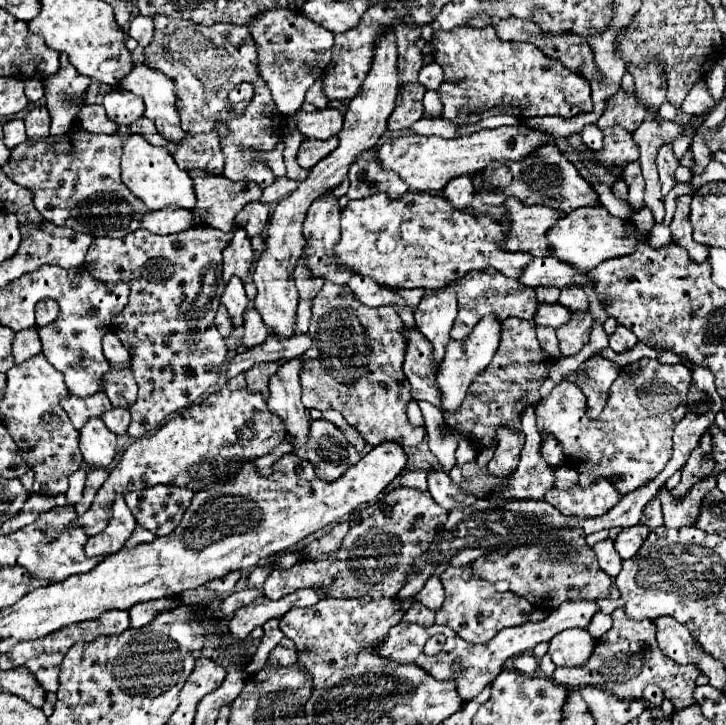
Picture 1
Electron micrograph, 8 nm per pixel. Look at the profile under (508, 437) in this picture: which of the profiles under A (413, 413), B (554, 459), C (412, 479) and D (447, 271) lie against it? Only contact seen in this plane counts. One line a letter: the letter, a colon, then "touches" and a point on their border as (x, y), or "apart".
A: apart
B: apart
C: apart
D: apart

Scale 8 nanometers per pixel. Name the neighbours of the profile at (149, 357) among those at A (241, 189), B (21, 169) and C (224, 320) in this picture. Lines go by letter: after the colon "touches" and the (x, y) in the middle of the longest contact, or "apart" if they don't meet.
A: touches (219, 229)
B: touches (142, 229)
C: touches (215, 324)

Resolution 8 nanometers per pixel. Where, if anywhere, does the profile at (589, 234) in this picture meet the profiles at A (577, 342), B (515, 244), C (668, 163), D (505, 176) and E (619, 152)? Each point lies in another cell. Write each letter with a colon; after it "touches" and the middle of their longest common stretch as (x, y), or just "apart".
A: apart
B: touches (549, 231)
C: apart
D: touches (582, 206)
E: apart

